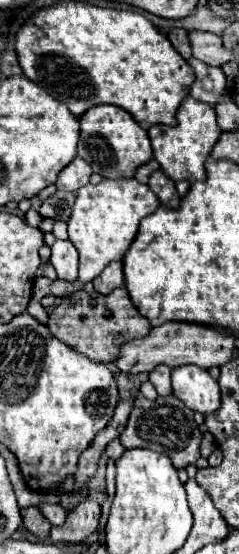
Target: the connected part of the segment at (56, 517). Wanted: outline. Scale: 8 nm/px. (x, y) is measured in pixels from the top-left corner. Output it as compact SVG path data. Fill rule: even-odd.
M38 504L38 510L52 522L52 524L64 524L66 510L60 504Z

